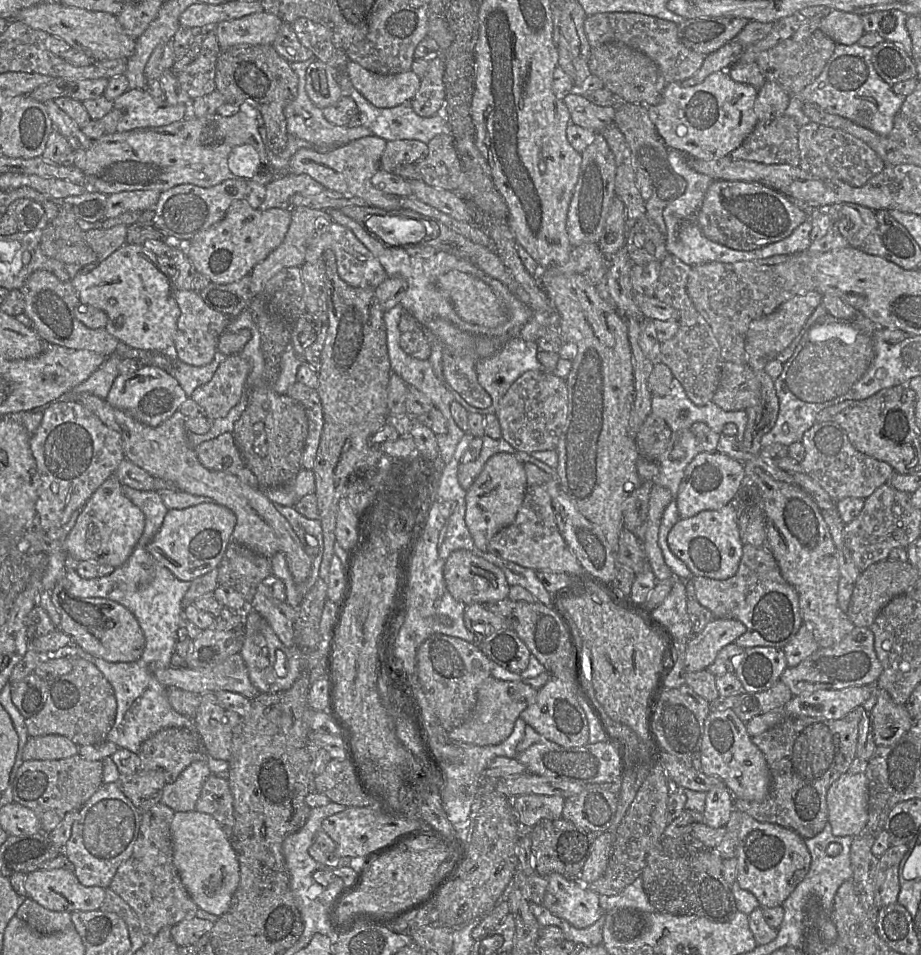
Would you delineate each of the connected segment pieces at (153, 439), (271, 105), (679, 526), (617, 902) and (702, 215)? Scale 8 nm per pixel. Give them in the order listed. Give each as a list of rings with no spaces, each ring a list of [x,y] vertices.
[[[93,394],[76,395],[73,400],[82,403],[104,424],[120,434],[125,458],[153,477],[170,483],[179,491],[209,497],[213,502],[231,509],[236,516],[231,542],[241,544],[268,558],[283,552],[295,584],[303,597],[306,595],[307,580],[312,572],[313,560],[304,550],[288,520],[278,511],[276,504],[267,497],[263,489],[244,484],[237,475],[213,471],[201,464],[195,448],[189,442],[187,418],[178,410],[160,425],[152,427],[136,420],[126,411],[113,407],[106,399]]]
[[[244,44],[220,50],[216,63],[215,86],[226,103],[237,106],[248,103],[260,113],[267,132],[267,148],[274,155],[281,156],[290,148],[287,146],[284,109],[297,96],[298,77],[291,69],[290,62],[280,56],[271,45]]]
[[[733,503],[719,510],[702,511],[693,517],[679,519],[670,530],[667,542],[673,555],[688,567],[693,576],[715,580],[726,580],[736,574],[744,546]]]
[[[641,876],[635,879],[620,893],[615,895],[599,895],[599,899],[603,914],[612,909],[624,907],[636,908],[646,912],[656,911],[644,891]]]
[[[729,180],[711,183],[696,214],[706,238],[739,251],[752,251],[783,240],[806,220],[807,212],[781,192],[759,183]]]

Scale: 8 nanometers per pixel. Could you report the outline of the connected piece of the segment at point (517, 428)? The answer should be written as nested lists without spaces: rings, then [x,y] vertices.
[[[527,371],[517,378],[496,408],[502,438],[517,452],[555,450],[566,422],[568,391],[566,381],[553,373]]]

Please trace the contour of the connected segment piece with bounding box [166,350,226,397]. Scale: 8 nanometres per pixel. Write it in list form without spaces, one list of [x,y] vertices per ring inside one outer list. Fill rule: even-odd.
[[[217,350],[210,363],[203,366],[193,366],[174,359],[172,351],[166,353],[166,355],[169,355],[173,361],[172,366],[168,368],[170,373],[178,380],[188,397],[197,387],[211,380],[221,362],[226,358],[224,354]]]

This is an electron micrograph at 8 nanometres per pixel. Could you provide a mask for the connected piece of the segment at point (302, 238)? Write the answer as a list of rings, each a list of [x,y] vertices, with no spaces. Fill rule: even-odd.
[[[306,206],[291,209],[291,224],[283,242],[250,273],[253,297],[262,295],[266,283],[281,270],[301,267],[305,263],[306,249],[311,238],[320,228],[333,222],[325,210]]]

